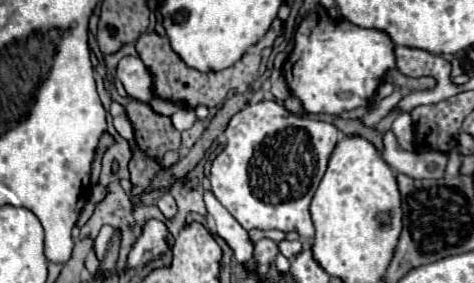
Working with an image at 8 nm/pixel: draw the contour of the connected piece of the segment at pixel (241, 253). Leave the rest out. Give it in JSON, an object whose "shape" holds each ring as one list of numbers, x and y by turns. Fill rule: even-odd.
{"shape":[[205,192,205,206,207,206,207,212,211,214,211,218,215,218,217,234,233,250,235,262,247,266,251,262,253,250,255,250,255,242,251,240,249,232,227,212,225,206,219,204,219,200,213,196,213,192]]}

